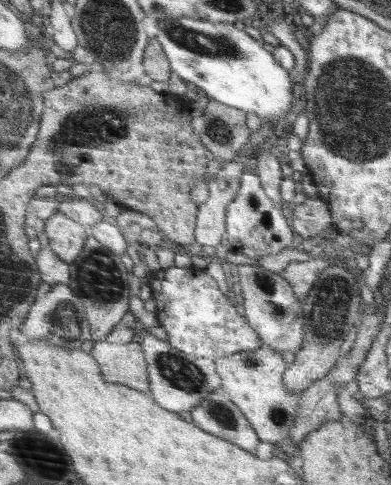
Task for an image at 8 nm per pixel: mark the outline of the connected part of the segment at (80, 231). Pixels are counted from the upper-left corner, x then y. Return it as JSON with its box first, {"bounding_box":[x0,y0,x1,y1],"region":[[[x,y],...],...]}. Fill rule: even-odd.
{"bounding_box":[46,211,89,265],"region":[[[62,211],[48,219],[46,228],[50,238],[50,246],[71,265],[76,262],[84,252],[89,241],[89,228],[75,222],[70,216]]]}

